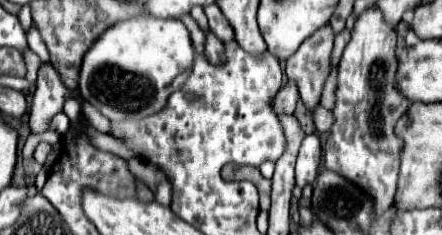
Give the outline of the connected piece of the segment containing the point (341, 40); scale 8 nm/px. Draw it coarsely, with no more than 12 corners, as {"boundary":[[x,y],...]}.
{"boundary":[[344,28],[334,40],[333,67],[350,41],[351,32]]}

